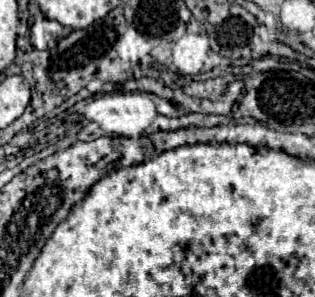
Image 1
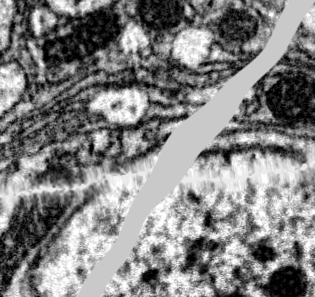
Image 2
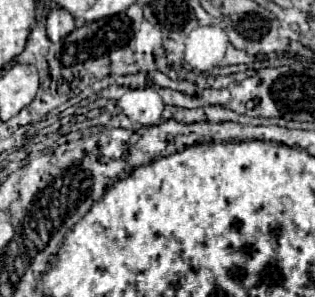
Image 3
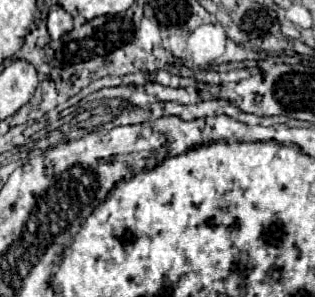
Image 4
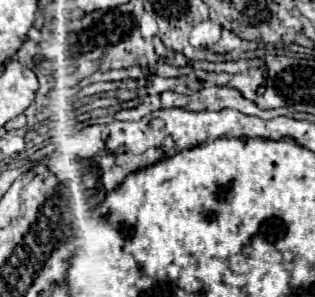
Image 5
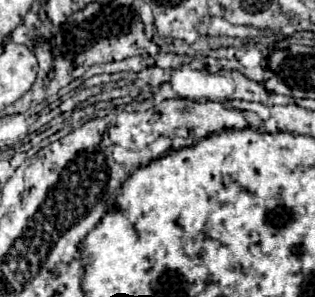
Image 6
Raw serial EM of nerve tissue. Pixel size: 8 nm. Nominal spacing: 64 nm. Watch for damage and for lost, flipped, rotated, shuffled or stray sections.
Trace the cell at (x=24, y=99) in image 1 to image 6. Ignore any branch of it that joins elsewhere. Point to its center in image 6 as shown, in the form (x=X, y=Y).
(x=5, y=81)

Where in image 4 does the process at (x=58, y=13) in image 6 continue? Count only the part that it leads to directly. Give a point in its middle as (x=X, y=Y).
(x=59, y=22)

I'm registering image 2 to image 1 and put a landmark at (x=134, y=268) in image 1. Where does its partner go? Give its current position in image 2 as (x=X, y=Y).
(x=155, y=267)

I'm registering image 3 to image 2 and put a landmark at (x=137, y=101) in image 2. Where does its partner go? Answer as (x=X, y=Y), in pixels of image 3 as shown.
(x=153, y=105)

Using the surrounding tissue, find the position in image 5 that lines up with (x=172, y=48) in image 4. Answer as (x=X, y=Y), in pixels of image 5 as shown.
(x=172, y=42)

